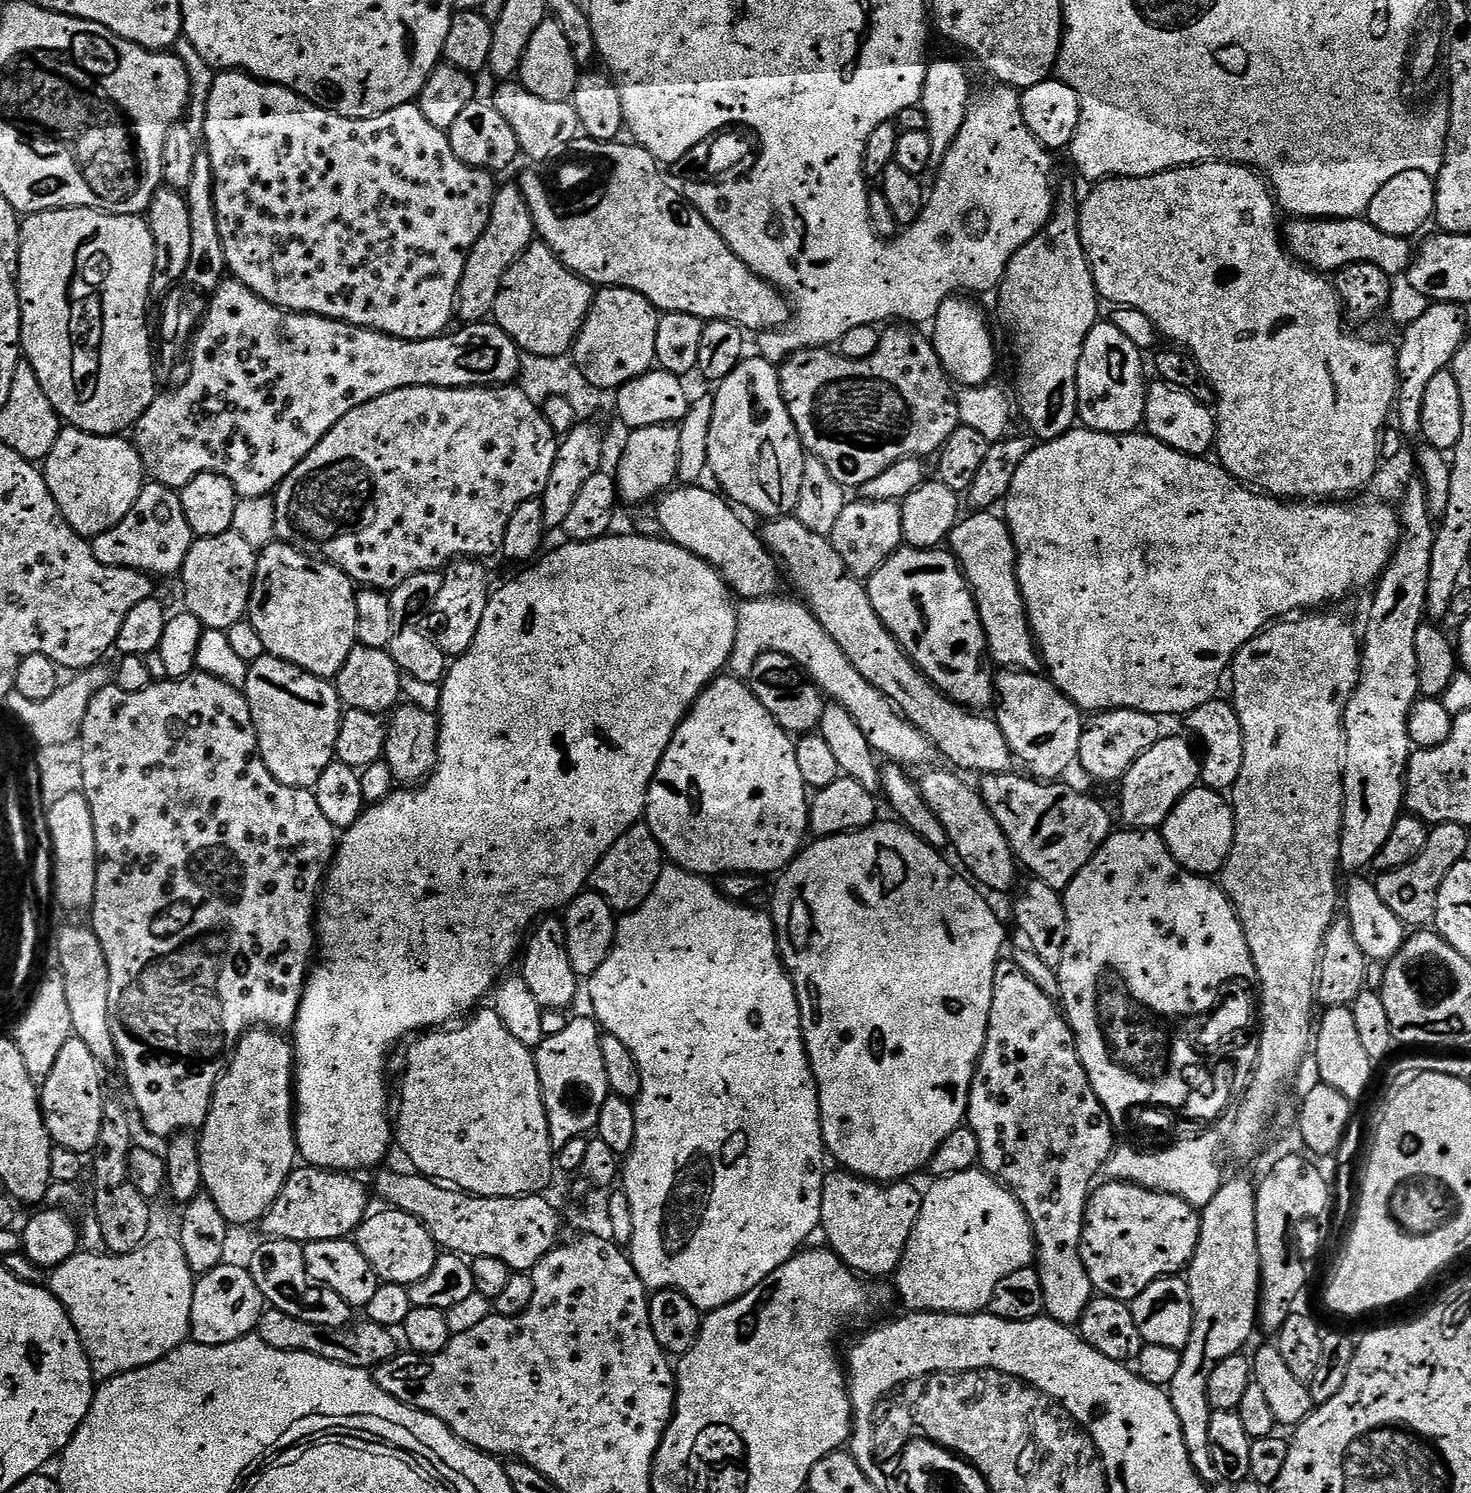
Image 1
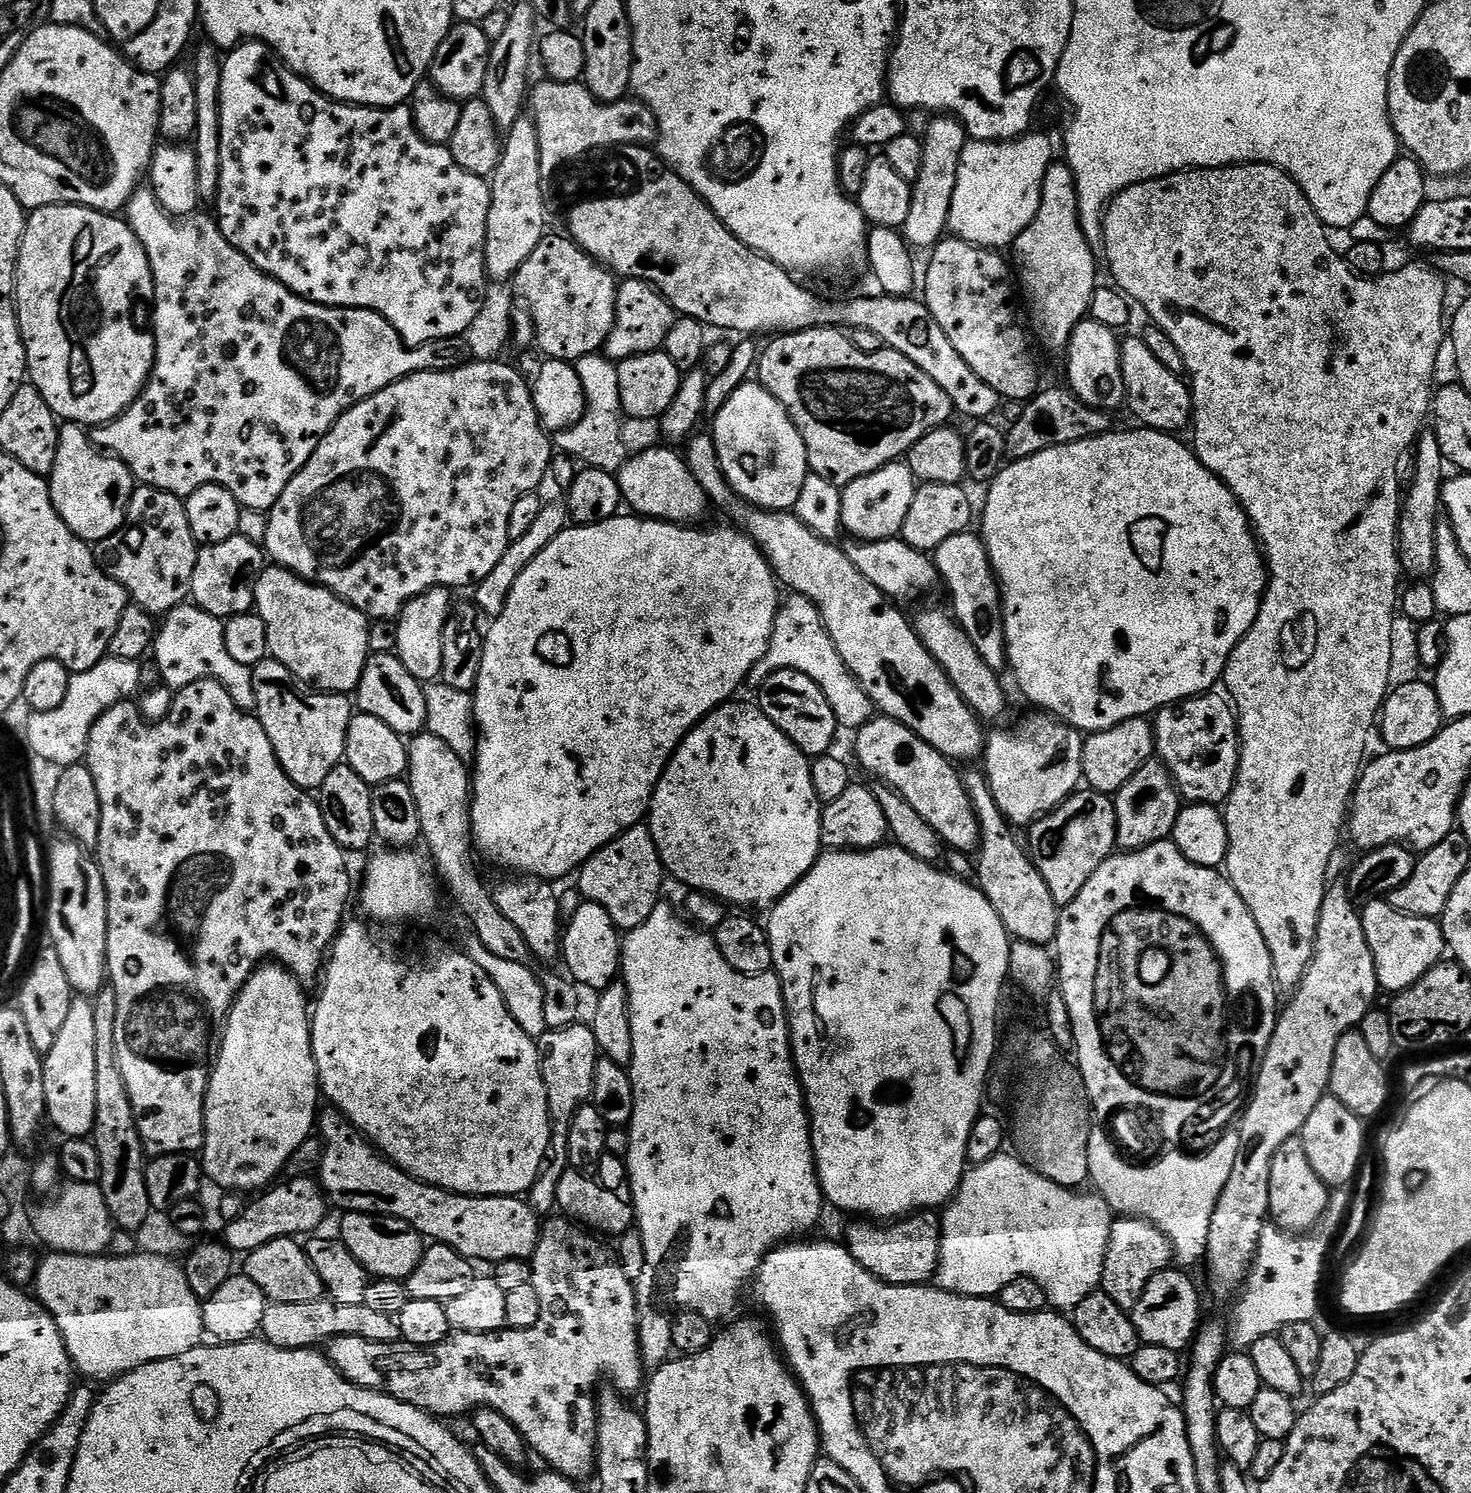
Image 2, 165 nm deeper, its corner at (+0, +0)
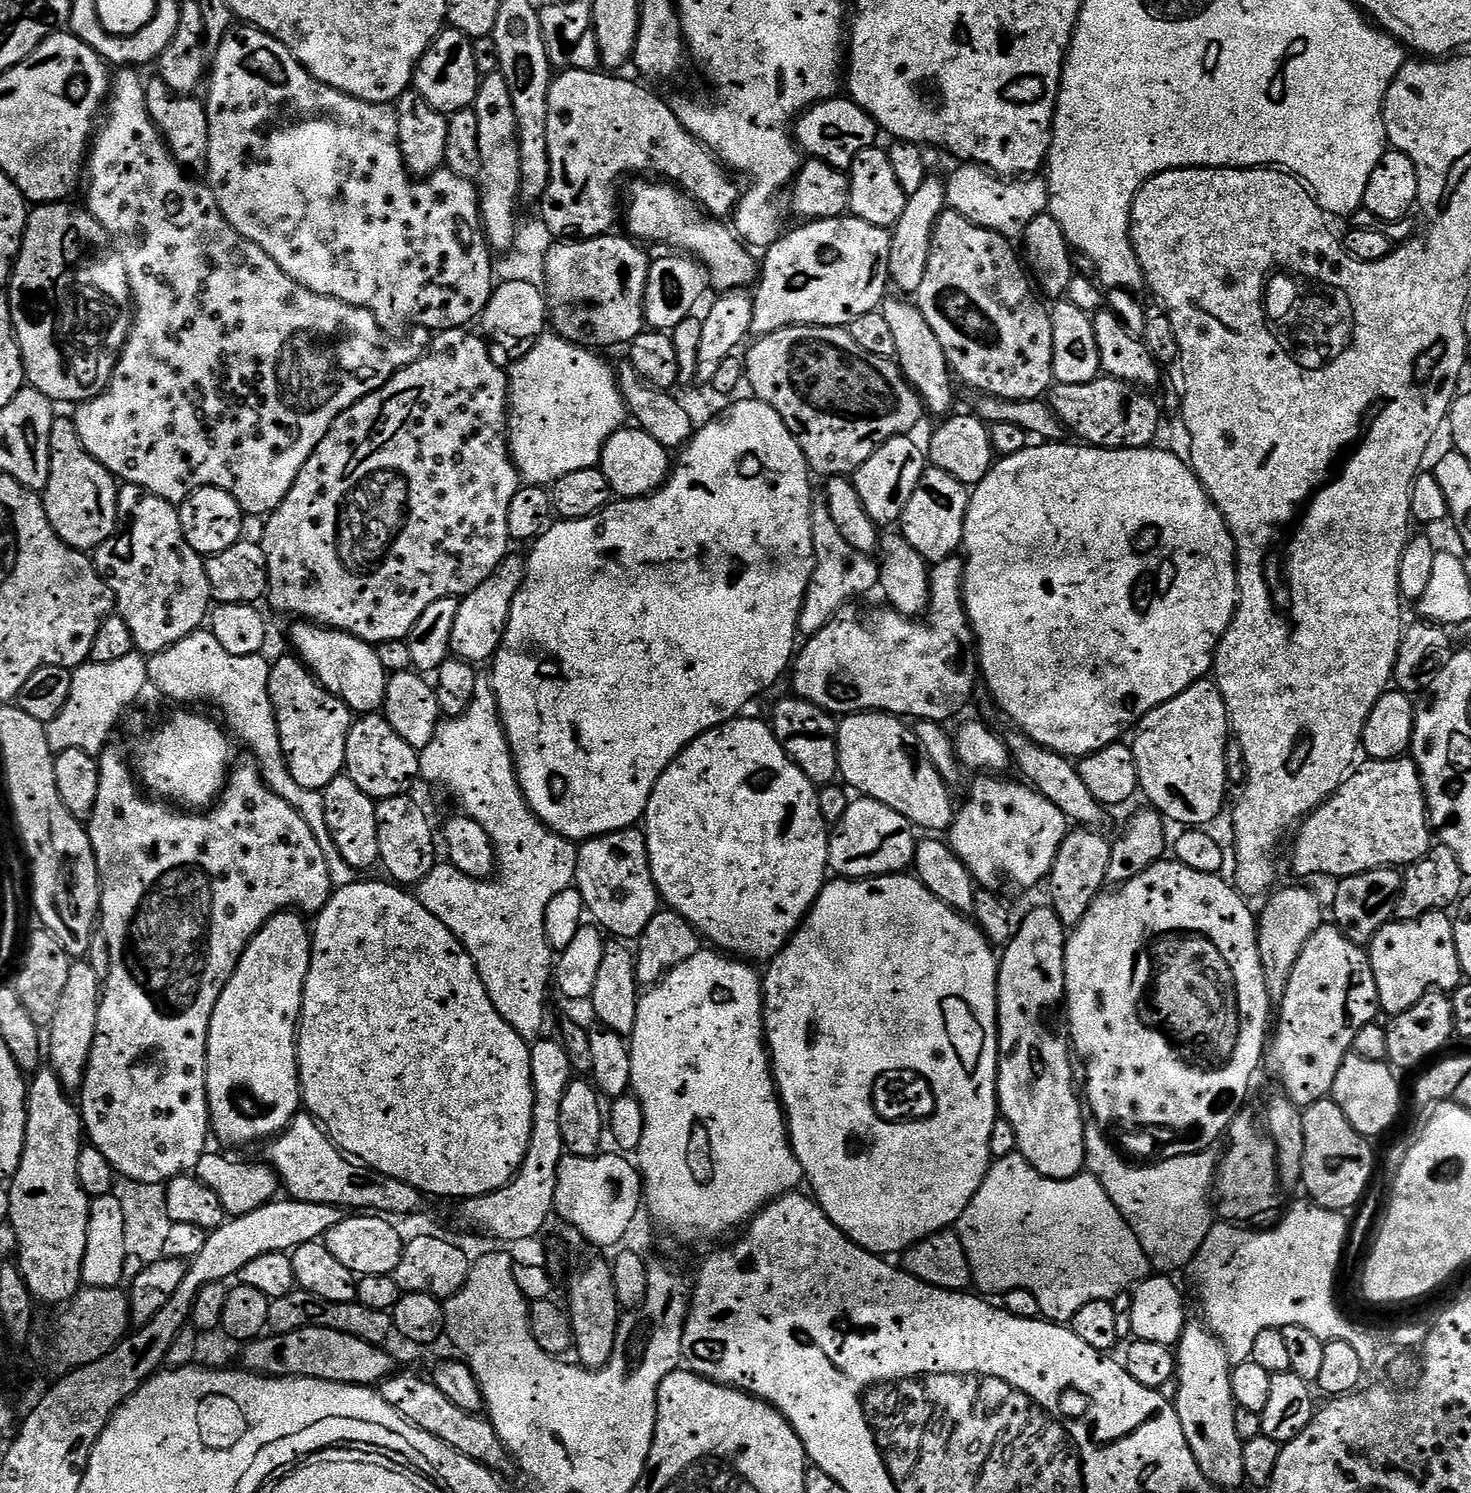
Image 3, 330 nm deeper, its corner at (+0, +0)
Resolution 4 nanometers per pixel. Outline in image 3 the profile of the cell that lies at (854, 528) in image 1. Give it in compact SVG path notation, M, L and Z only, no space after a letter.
M911 435L890 438L854 473L854 483L858 490L858 498L862 498L862 506L866 514L878 526L892 526L906 510L906 502L914 494L918 482L926 467L926 452L912 441Z

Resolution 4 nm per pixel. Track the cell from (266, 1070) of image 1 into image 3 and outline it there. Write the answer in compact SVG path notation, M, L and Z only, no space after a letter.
M299 911L272 916L249 942L228 985L214 1006L208 1035L208 1119L211 1131L224 1144L256 1144L280 1135L301 1111L300 1060L296 1056L304 987L312 957L310 924Z

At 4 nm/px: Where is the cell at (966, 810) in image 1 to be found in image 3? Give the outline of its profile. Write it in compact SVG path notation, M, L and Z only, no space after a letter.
M854 712L850 716L843 717L839 721L838 727L836 729L836 753L838 754L838 762L840 763L840 776L842 777L843 783L847 785L849 789L855 790L857 788L857 793L863 794L869 800L877 800L882 802L886 806L890 806L890 810L898 810L898 814L902 814L909 822L914 825L917 829L923 830L925 828L925 833L928 834L944 834L947 833L948 829L951 828L954 819L954 804L952 808L952 796L950 788L944 783L942 777L939 776L939 771L928 760L927 756L921 754L921 747L916 741L916 736L913 729L905 723L901 717L890 716L886 712Z

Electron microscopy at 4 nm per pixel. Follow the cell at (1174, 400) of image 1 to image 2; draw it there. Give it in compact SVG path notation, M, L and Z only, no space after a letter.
M1132 336L1120 345L1120 366L1124 379L1124 399L1126 408L1145 428L1156 432L1180 434L1189 427L1192 418L1192 394L1189 385L1181 377L1174 375L1154 353L1146 347L1146 342L1139 336Z

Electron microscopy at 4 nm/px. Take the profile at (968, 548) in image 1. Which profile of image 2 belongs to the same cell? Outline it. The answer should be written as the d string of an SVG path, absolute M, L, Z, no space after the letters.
M975 531L959 532L954 538L946 538L934 553L936 571L942 584L952 595L951 615L961 630L974 642L974 650L982 654L982 662L998 674L1005 671L1008 663L1006 654L1006 632L1004 615L1000 609L1000 586L992 573L992 563L983 539Z

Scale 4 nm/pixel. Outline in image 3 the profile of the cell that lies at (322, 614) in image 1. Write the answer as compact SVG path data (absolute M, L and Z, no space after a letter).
M296 622L292 628L292 644L296 647L295 655L304 661L321 686L337 696L353 713L372 714L383 709L390 674L382 666L373 645L351 636L349 632L311 622Z

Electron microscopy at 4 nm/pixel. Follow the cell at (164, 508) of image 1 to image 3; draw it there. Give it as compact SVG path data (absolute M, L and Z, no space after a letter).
M124 484L119 489L116 507L116 530L94 552L96 569L116 597L119 616L130 626L135 651L141 654L166 651L188 635L201 631L209 619L214 601L204 569L205 557L194 551L190 542L186 542L186 534L182 534L180 510L173 501L158 498L153 492L139 488L137 484Z

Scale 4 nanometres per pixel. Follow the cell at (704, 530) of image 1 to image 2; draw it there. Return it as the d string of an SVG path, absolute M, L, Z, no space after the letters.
M655 446L629 455L624 461L624 465L620 468L618 479L620 482L620 494L625 505L628 504L633 513L638 516L643 516L649 520L668 520L672 524L682 524L685 526L691 525L693 522L700 522L704 516L704 511L710 508L710 501L706 493L702 490L702 486L698 486L698 482L694 482L694 474L690 474L688 464L685 462L683 455L678 451L675 452L675 447Z

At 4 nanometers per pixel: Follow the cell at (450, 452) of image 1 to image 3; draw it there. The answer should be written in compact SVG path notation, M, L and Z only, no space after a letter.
M467 327L445 328L431 337L431 350L424 357L415 360L401 372L396 372L377 392L364 396L349 408L330 426L326 438L318 442L314 454L302 466L290 494L267 517L263 543L268 567L268 596L280 612L293 612L296 618L303 618L325 628L337 628L349 632L367 644L379 646L395 640L407 640L414 630L418 618L447 596L463 598L470 594L501 564L510 548L510 502L522 486L522 477L512 460L508 439L508 377L503 367L495 364L491 357L489 342L468 332Z

